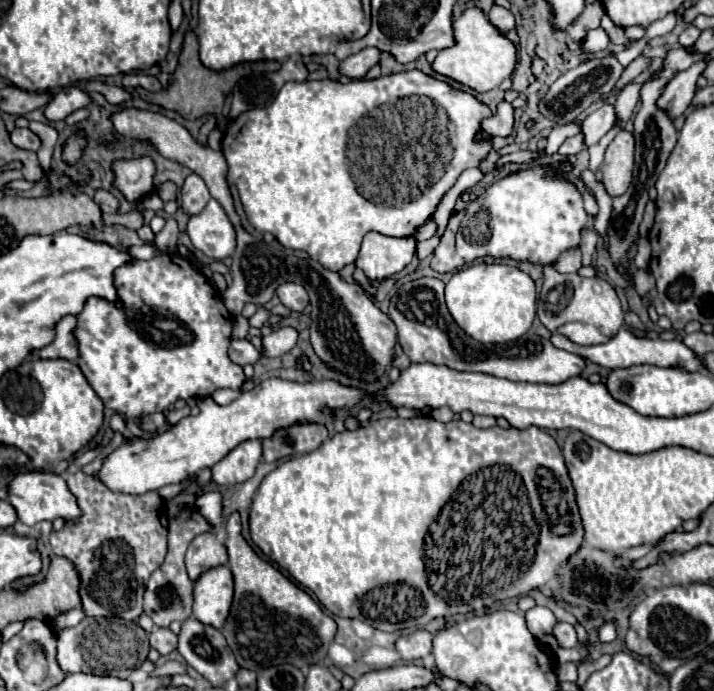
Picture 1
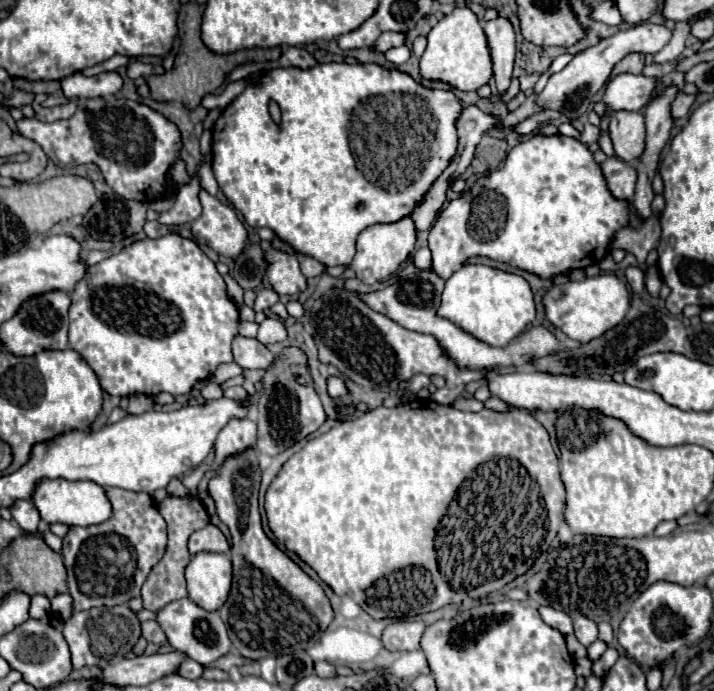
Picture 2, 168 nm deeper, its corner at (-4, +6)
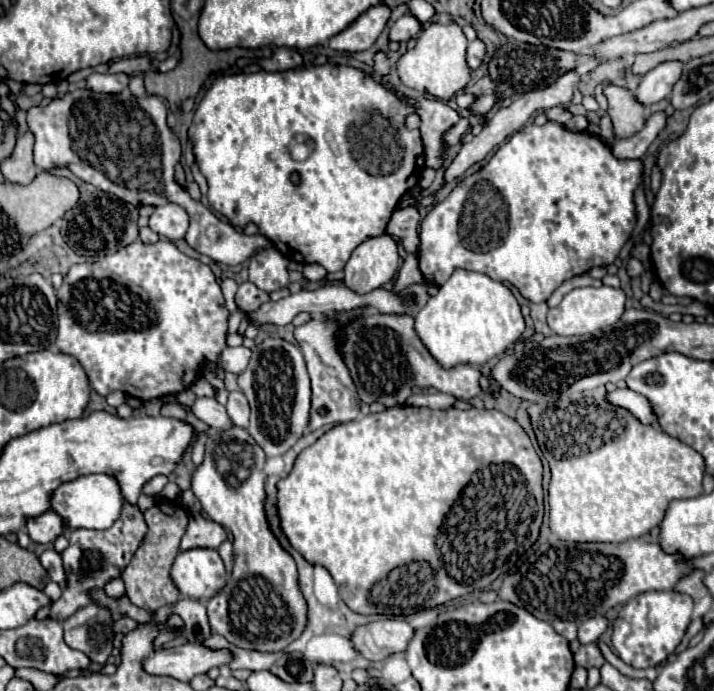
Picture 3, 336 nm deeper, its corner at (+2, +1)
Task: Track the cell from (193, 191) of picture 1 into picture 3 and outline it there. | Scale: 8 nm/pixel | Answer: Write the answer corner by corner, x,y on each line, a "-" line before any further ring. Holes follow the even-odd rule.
168,203
168,205
156,207
154,215
150,217
150,229
170,241
182,239
184,233
188,231
188,219
190,217
182,205

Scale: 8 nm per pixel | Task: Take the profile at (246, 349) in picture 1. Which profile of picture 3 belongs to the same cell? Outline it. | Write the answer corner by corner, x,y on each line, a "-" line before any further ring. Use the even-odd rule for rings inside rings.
240,345
240,347
226,347
222,351
222,367
228,373
240,375
246,369
250,357
252,357
252,351
248,347
244,347
244,345

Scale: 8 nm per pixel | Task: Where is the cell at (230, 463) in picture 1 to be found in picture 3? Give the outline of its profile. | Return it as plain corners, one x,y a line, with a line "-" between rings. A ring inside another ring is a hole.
198,397
192,405
192,413
204,421
206,425
210,425
214,431
222,433
222,431
228,431
234,427
234,423
230,421
224,405
220,405
216,399
210,399
210,397

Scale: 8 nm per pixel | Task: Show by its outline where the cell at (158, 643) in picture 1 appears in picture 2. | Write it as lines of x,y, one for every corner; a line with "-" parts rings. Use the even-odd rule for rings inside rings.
146,620
146,622
142,622
142,636
148,640
148,642
154,642
154,644
162,644
162,642
166,642
166,636
164,636
164,632
162,632
162,628
158,626
158,622
154,622
154,620

